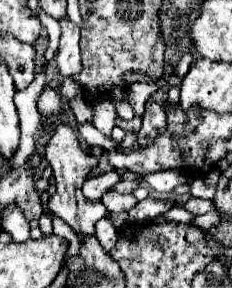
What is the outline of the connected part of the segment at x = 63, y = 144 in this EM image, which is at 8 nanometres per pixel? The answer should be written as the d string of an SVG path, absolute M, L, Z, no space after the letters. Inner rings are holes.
M44 87L40 99L38 99L38 111L44 119L52 121L52 127L54 127L54 133L50 135L48 139L48 145L46 145L46 161L50 163L52 171L54 171L54 179L56 179L56 193L54 197L50 197L48 201L48 209L52 213L56 213L58 217L62 217L76 233L82 233L82 235L94 235L94 225L98 219L102 219L106 215L106 207L100 203L100 201L88 201L84 195L82 195L82 183L88 179L88 175L92 173L92 169L96 169L98 165L98 157L86 153L80 143L78 143L78 133L74 127L66 125L62 121L62 115L64 115L64 109L62 109L62 95L52 89L52 87Z

